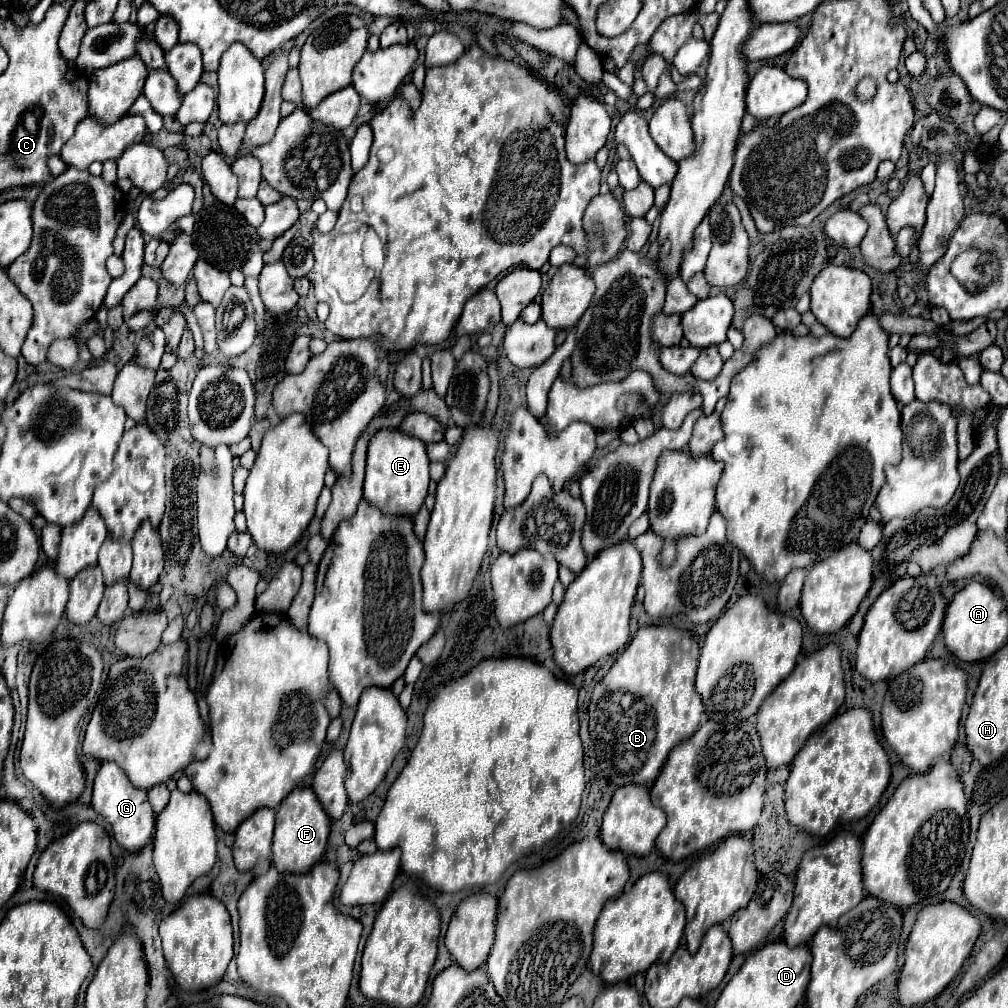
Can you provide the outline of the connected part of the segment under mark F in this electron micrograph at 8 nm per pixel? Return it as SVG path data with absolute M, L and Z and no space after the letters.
M311 787L293 789L277 809L275 821L275 837L272 840L272 863L277 871L309 871L309 867L317 865L323 859L327 837L329 837L331 819L323 811L317 795Z

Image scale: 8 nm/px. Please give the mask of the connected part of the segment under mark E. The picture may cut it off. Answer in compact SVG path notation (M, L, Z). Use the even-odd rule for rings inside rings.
M399 429L379 431L367 451L367 471L363 485L363 499L387 515L415 517L425 503L429 491L429 457L425 443L401 433Z

